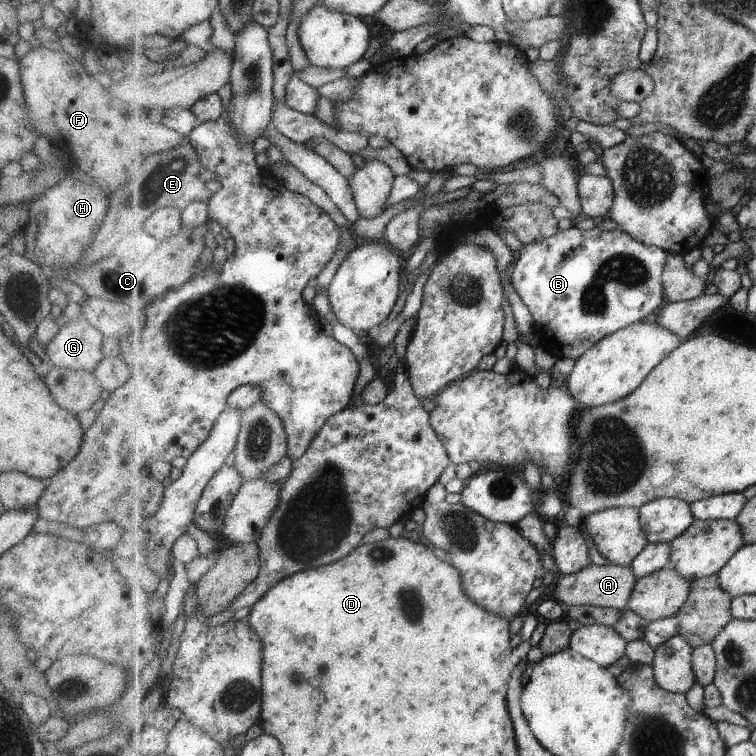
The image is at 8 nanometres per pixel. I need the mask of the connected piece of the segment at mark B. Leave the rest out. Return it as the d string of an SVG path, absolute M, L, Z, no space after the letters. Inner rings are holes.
M572 225L547 240L524 245L516 257L511 275L513 287L533 316L536 330L540 333L539 346L547 348L558 359L573 358L576 361L599 340L645 320L668 302L663 274L669 252L639 242L623 229L606 231L594 227L583 230Z

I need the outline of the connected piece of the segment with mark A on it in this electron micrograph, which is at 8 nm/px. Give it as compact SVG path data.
M595 565L583 568L582 571L563 575L556 583L554 596L565 608L572 605L593 605L596 607L609 607L617 610L625 610L634 595L635 585L638 583L638 576L634 568L629 565Z

